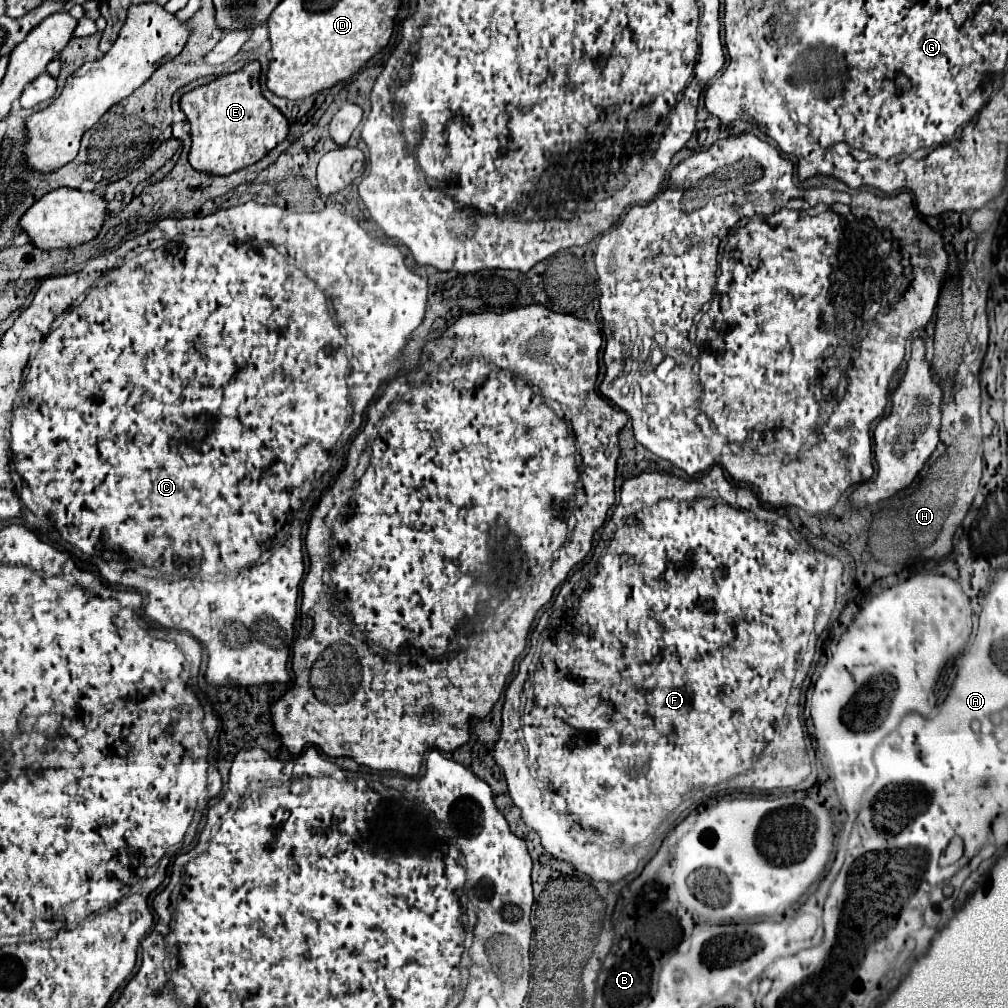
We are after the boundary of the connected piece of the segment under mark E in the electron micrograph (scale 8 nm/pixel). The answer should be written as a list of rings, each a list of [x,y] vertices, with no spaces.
[[[251,61],[241,71],[223,75],[223,77],[211,81],[209,85],[197,87],[195,91],[185,93],[181,97],[181,109],[187,115],[187,121],[191,123],[191,137],[193,137],[189,163],[197,171],[211,173],[211,175],[229,175],[233,171],[239,171],[243,167],[257,163],[287,137],[289,121],[281,115],[281,111],[275,105],[271,105],[263,97],[261,87],[259,87],[259,77],[261,77],[261,63]]]

